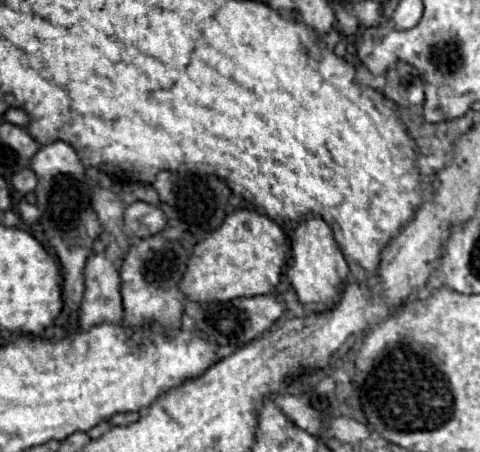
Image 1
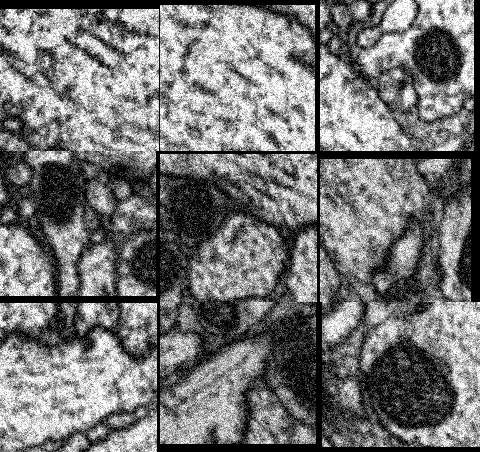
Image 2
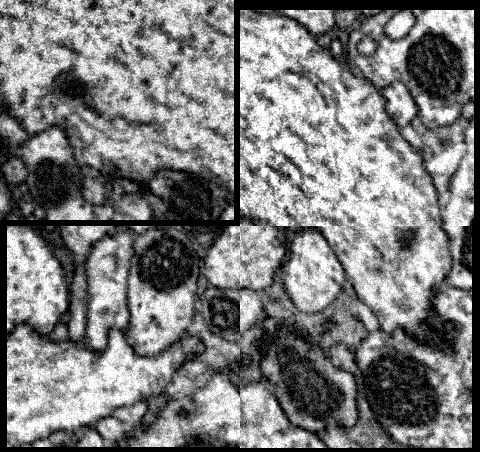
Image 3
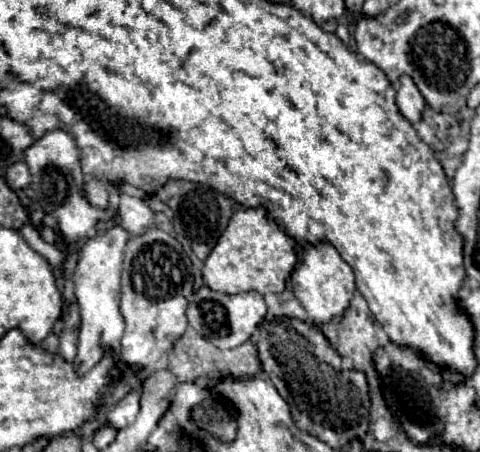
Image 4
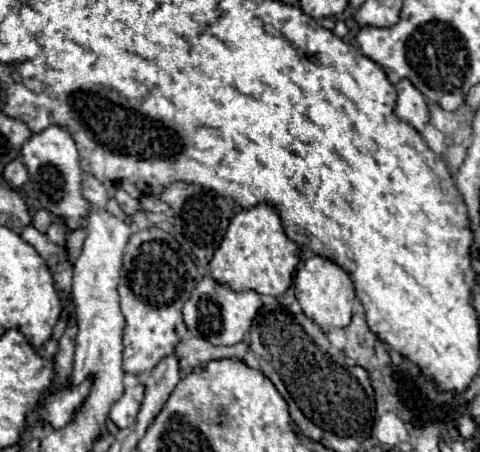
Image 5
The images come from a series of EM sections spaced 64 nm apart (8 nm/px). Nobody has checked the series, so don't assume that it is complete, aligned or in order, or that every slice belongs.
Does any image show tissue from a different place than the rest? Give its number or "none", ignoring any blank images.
none

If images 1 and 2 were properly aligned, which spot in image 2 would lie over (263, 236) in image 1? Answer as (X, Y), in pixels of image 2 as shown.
(260, 239)

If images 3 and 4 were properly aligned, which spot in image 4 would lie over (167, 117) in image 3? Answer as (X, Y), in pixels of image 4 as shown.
(173, 124)

